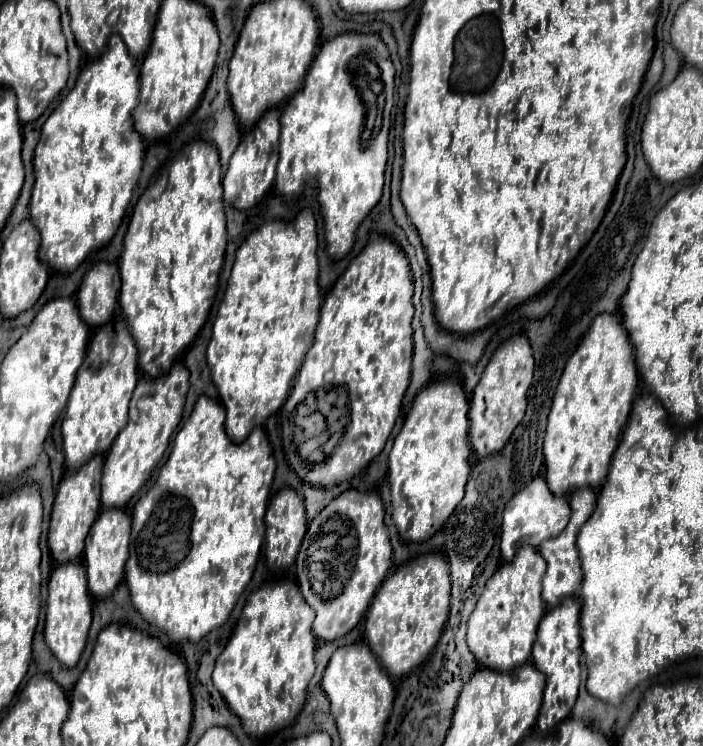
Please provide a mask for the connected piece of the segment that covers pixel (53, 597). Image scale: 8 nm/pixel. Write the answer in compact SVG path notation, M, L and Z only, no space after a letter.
M69 562L57 566L49 578L45 642L53 652L53 656L67 668L73 668L85 650L87 634L91 626L91 606L93 606L93 596L87 590L87 574L83 564Z

